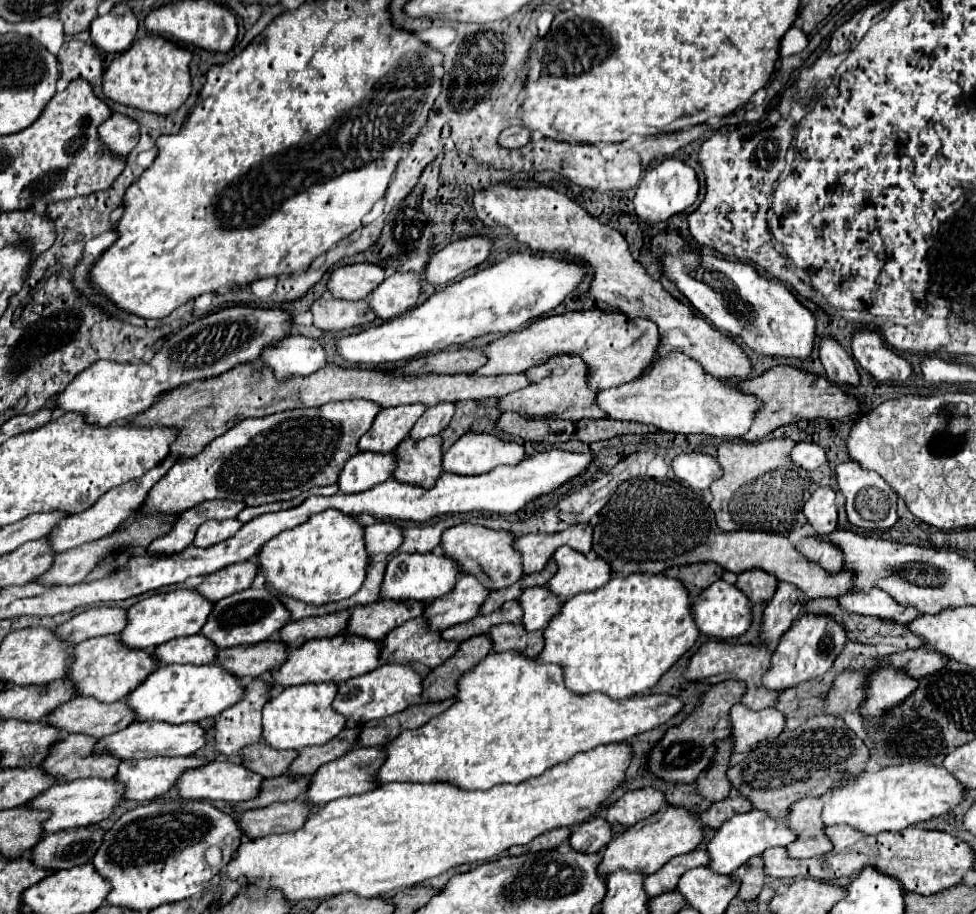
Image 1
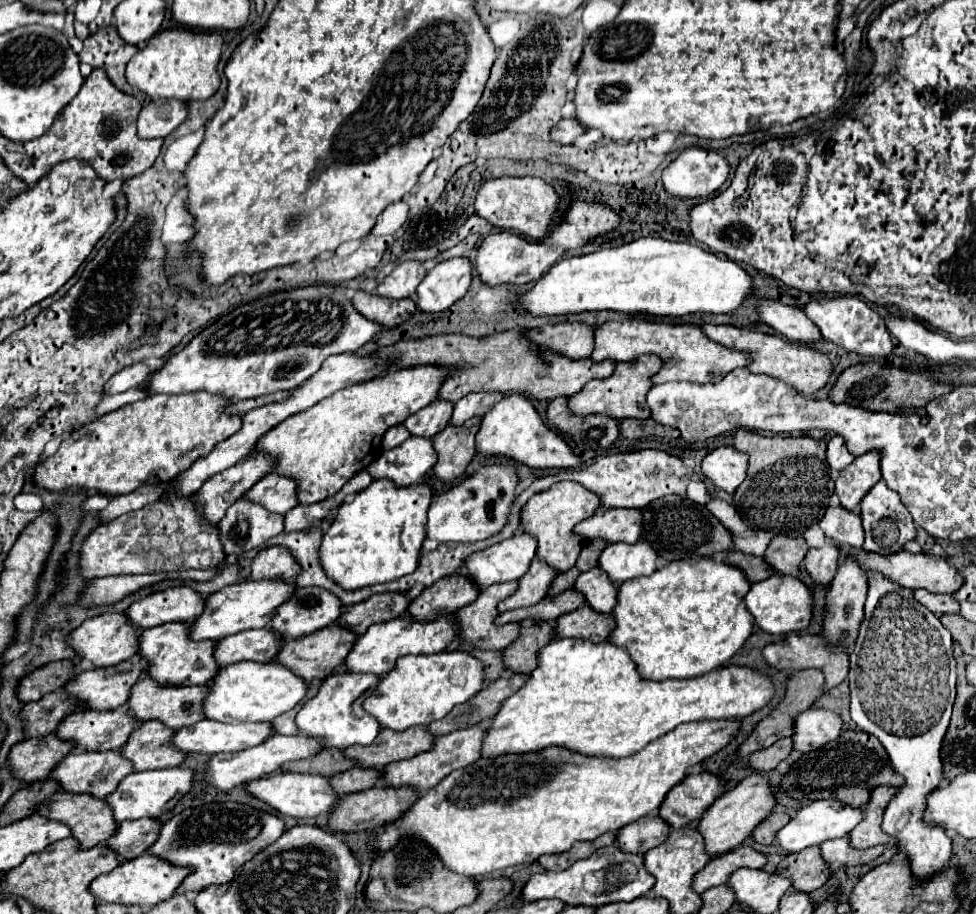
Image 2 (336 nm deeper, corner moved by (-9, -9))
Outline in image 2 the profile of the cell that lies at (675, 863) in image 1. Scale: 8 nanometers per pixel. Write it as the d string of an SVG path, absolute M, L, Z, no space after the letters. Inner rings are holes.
M738 846L726 854L720 854L716 858L712 858L704 868L702 872L696 872L694 874L694 882L692 882L692 888L694 892L702 894L704 890L712 888L712 886L720 886L720 884L726 884L728 876L746 866L746 868L762 868L766 864L766 856L756 852L754 848L750 846Z

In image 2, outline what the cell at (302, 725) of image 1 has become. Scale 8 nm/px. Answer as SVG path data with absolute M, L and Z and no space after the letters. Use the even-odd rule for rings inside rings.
M332 674L328 676L314 698L310 698L296 716L296 726L300 734L308 738L316 738L322 742L322 746L334 746L334 748L348 748L354 744L370 746L380 730L380 724L368 716L362 710L364 698L378 686L378 676L370 674Z

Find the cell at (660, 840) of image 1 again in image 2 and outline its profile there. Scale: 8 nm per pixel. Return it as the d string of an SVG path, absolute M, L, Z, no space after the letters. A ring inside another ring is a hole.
M752 774L748 778L744 778L742 782L738 782L732 790L724 792L698 820L696 830L702 834L704 838L704 846L706 852L710 856L720 856L728 850L734 850L736 846L740 846L740 842L750 836L750 832L754 830L754 826L758 826L762 822L762 818L766 818L774 806L774 796L768 790L768 780L760 774Z

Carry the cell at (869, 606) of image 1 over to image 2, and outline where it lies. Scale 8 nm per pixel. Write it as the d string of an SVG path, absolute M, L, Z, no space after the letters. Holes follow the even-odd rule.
M916 590L914 598L936 616L958 612L958 600L954 600L952 594L932 594L926 590Z

